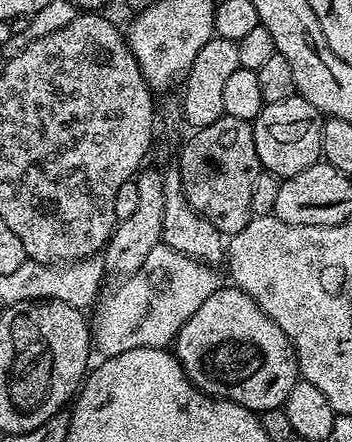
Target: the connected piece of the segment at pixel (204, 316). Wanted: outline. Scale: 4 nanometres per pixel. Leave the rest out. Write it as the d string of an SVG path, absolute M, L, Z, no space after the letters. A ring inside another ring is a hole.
M233 284L214 290L192 312L192 320L180 328L172 350L197 390L211 398L227 398L255 412L285 407L288 392L300 381L294 346L280 332L280 324L269 318L252 296Z

